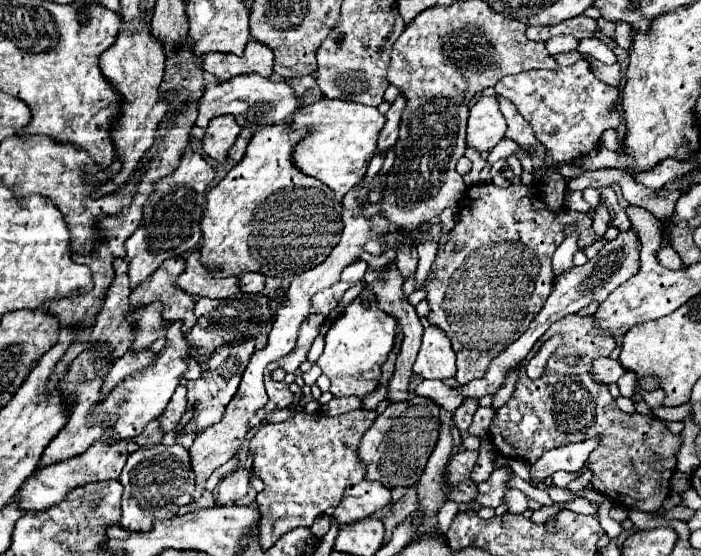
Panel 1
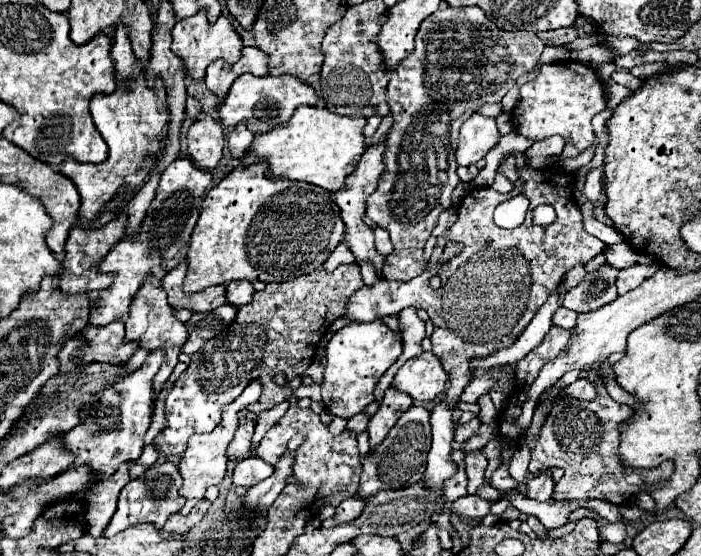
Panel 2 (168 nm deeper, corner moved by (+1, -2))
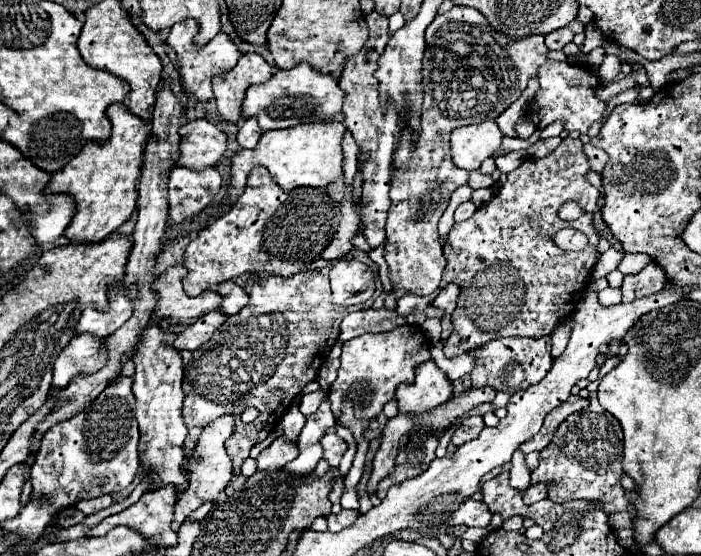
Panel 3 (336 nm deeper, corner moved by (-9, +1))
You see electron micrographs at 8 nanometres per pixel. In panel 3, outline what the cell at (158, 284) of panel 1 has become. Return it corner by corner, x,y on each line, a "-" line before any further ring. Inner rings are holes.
157,323
147,325
139,341
135,345
133,363
135,363
135,375
133,375
133,395
137,399
137,411
135,419
139,423
141,441
139,441
139,453
141,453
141,465
147,471
153,471
153,483
151,487
163,487
163,485
175,485
177,489
187,487
187,479
183,477
183,441
187,437
187,427
181,417
183,407
183,359
179,349
173,347
177,333
169,333

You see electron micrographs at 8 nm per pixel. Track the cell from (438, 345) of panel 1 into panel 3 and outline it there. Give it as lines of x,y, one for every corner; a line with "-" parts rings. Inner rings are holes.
433,359
415,367
415,381
397,385
401,413
425,413
453,397
453,383

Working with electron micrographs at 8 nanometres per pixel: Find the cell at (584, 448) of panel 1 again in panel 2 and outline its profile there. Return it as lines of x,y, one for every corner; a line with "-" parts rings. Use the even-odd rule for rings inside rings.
546,470
537,476
537,478
531,478
527,482
527,498
535,498
539,502
547,502
552,497
554,490
554,481
552,479
550,470

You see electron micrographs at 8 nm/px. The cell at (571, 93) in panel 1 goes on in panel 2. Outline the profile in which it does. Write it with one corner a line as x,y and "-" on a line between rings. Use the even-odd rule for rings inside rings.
557,62
543,64
539,76
521,86
521,100
513,110
513,118
517,132
531,140
559,134
565,140
571,140
579,150
585,150
595,138
591,118
601,110
605,110
605,94
597,74
581,62

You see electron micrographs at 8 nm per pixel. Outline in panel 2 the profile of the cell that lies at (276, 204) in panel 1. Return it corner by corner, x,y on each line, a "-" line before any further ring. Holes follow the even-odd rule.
251,164
247,168
237,166
227,178
209,190
201,204
201,216
193,228
187,252
187,276
183,280
185,292
201,292
209,286
225,286
231,280
261,280
261,282
285,282
317,270
327,256
341,242
345,226
341,212
331,192
313,184
273,180
265,176
267,164

